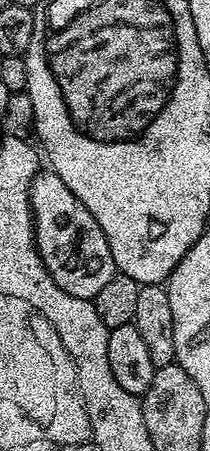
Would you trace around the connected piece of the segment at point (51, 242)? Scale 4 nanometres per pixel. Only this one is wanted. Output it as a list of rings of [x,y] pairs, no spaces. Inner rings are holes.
[[[51,170],[37,172],[30,190],[30,202],[32,223],[36,229],[36,249],[50,278],[54,278],[54,282],[58,282],[66,294],[74,294],[74,298],[82,298],[86,302],[95,301],[98,290],[102,290],[102,286],[106,286],[106,282],[110,282],[110,278],[118,272],[106,242],[106,234],[102,234],[102,226],[98,226],[94,214],[90,214],[90,210],[78,202],[70,186],[66,186],[66,182],[62,182],[62,178],[58,178],[58,174]]]

